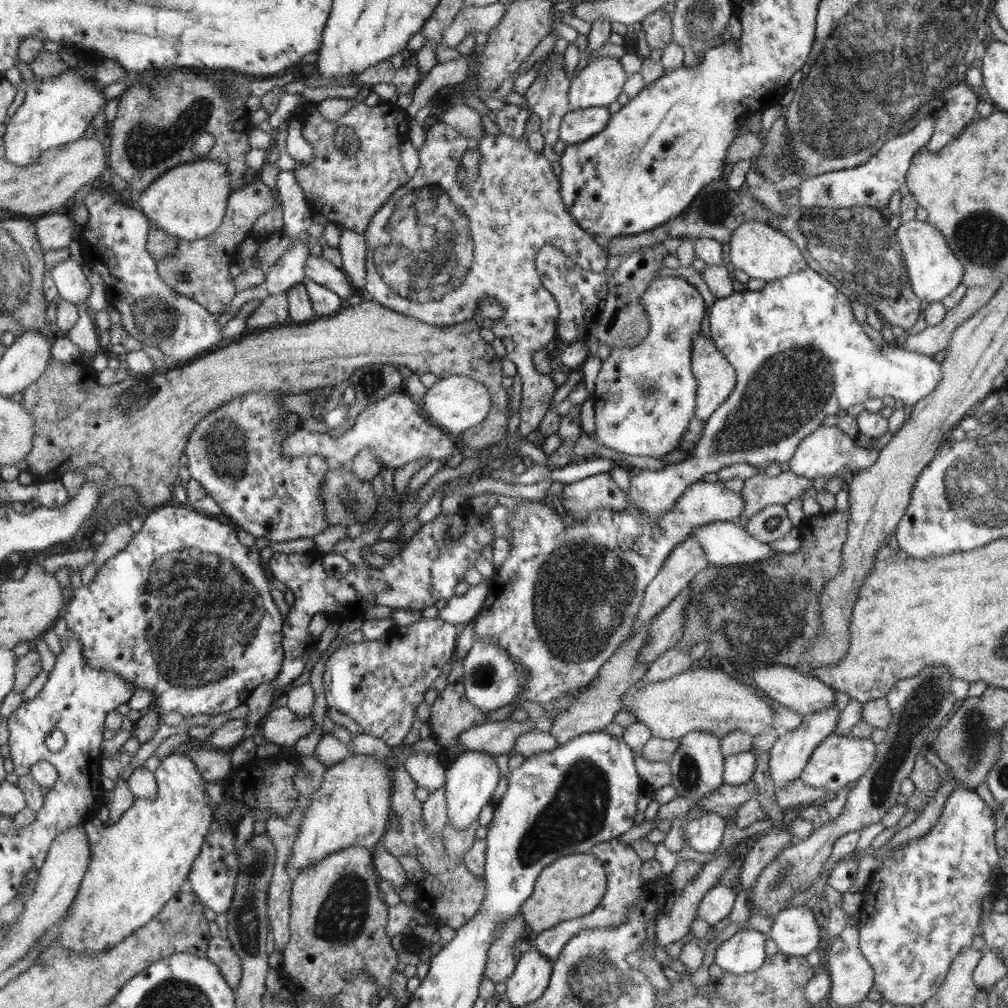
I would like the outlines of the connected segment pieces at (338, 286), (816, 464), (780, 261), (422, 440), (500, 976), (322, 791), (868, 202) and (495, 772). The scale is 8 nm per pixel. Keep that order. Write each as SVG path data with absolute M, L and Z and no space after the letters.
M318 252L310 255L304 265L305 276L310 280L325 286L342 298L350 298L350 281L342 272L341 268L336 268L334 263L326 260Z
M821 425L815 432L812 432L800 442L788 464L790 465L790 471L808 479L832 476L833 474L839 474L841 470L846 470L848 473L845 473L845 476L849 476L856 471L870 468L876 462L880 450L874 449L874 447L859 448L855 444L855 439L851 440L837 426Z
M760 221L741 224L732 233L729 257L738 270L746 272L749 278L771 281L784 278L793 272L803 271L807 266L806 256L783 232Z
M405 390L399 393L393 393L388 395L386 399L377 401L370 405L363 405L361 408L360 417L355 420L355 426L350 428L345 434L342 434L340 438L331 438L326 434L312 433L309 427L302 427L298 431L295 431L289 436L288 440L282 444L283 456L310 456L310 455L322 455L329 462L334 464L346 464L358 455L360 450L366 450L370 448L370 452L374 454L375 459L381 462L381 468L398 468L404 466L406 463L412 461L431 461L431 460L445 460L450 458L457 446L455 439L451 438L446 432L428 420L425 412L422 410L421 404L418 400L412 398L406 394Z
M519 915L512 920L506 920L502 925L502 932L492 941L483 975L494 984L506 983L512 976L517 965L517 960L514 959L514 946L516 940L523 940L525 926L523 918Z
M354 753L327 768L322 785L312 795L306 815L300 820L299 833L286 862L291 875L304 872L308 864L316 864L344 848L360 846L374 852L392 816L389 770L388 764L374 755Z
M918 112L900 130L900 134L887 140L865 164L835 172L810 176L799 186L799 203L803 208L869 206L875 209L888 206L896 190L903 191L912 157L932 138L935 124L932 117Z
M464 751L455 758L454 763L445 769L447 815L457 829L467 829L476 823L481 808L492 803L492 792L496 790L501 773L494 758L495 755L484 751Z

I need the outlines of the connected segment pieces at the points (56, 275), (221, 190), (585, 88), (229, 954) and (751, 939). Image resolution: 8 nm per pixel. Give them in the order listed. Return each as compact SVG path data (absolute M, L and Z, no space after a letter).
M68 257L66 260L58 262L49 271L61 299L74 304L88 302L92 287L86 279L86 275L82 273L81 264Z
M194 158L192 162L183 163L176 168L172 168L165 175L159 176L143 191L132 191L131 196L135 206L141 209L148 220L152 222L152 225L177 239L193 241L210 236L220 226L231 191L230 175L224 164L205 160L205 158Z
M594 57L571 80L569 103L572 109L608 107L623 91L626 73L613 57Z
M211 937L207 957L217 966L230 989L235 991L242 977L242 965L229 940Z
M756 930L738 932L717 947L713 962L734 974L754 972L766 960L765 940L766 937Z

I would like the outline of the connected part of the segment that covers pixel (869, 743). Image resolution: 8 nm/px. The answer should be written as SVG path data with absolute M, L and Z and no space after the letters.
M832 733L814 749L799 778L808 786L824 788L836 793L867 772L874 762L876 747L877 744L870 738L843 737Z

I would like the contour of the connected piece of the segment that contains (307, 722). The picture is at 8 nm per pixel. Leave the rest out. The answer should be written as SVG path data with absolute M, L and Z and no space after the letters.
M287 706L272 707L260 724L262 736L281 748L294 748L300 738L313 731L314 721L311 717L300 718Z

